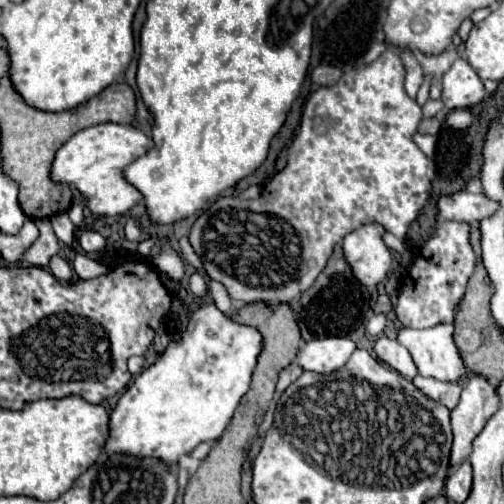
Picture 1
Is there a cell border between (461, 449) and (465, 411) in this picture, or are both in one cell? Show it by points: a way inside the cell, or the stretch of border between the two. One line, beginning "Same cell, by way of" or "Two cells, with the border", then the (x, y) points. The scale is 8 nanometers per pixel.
Same cell, by way of (464, 430)

